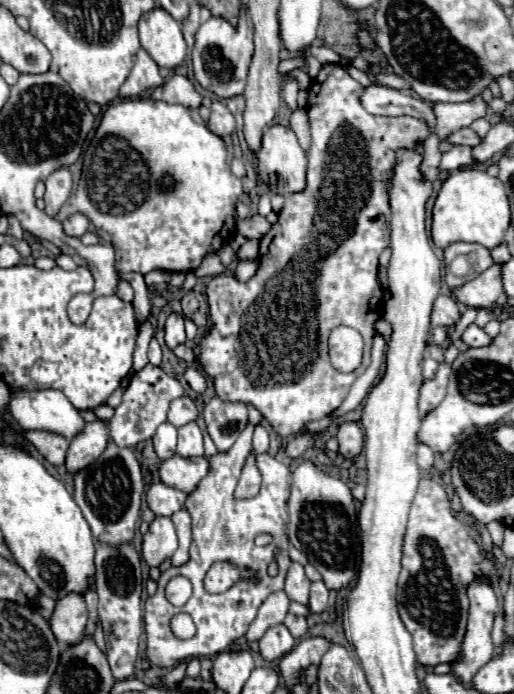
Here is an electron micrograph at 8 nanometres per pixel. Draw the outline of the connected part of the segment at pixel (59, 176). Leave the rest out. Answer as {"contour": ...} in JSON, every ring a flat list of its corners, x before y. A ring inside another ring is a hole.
{"contour":[[62,167,60,171,54,171,48,179,46,179,46,193,44,193,44,213,50,217,56,217,60,207,66,203,66,199,72,193,72,177,70,171,66,167]]}

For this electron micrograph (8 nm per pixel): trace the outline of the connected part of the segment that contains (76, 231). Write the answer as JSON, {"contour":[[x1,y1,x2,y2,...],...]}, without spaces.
{"contour":[[76,213,76,215,70,215,68,219,64,219,62,225,64,225,64,233,66,235,70,235,70,237,82,237,88,231,90,221,84,215]]}

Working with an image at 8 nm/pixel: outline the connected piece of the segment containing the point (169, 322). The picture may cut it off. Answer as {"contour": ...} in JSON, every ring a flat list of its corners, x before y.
{"contour":[[170,313,168,319,166,319,164,333,166,333,166,345,168,345,170,349,174,349,176,345,184,343,184,341,186,341,186,333,184,333,184,317,182,317,180,313]]}

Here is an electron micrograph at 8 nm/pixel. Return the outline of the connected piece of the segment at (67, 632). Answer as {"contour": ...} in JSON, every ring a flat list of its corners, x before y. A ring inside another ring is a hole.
{"contour":[[68,595,68,599,60,599,60,603,56,603,56,611,52,615,50,627,58,643,62,647,70,647,80,643,86,619,88,619,88,613,86,613,84,597]]}

